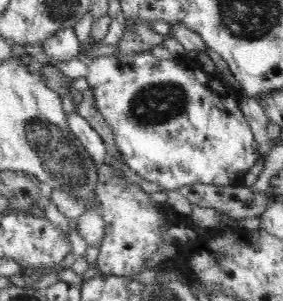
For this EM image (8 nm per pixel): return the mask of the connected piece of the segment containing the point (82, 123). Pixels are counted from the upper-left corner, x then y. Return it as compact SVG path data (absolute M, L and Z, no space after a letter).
M75 111L67 115L67 120L69 121L72 133L85 145L87 152L93 157L93 160L98 165L104 161L108 161L109 149L107 148L106 142L91 126L91 123Z

